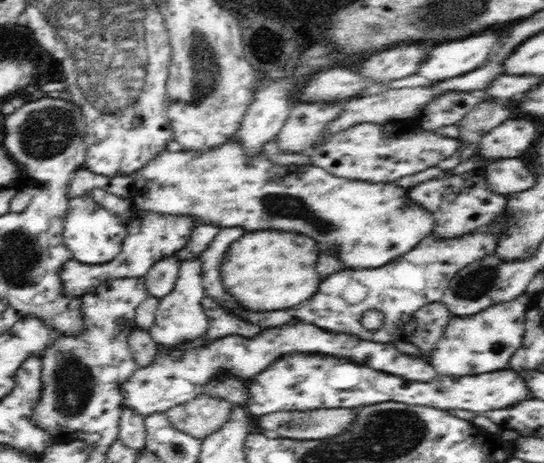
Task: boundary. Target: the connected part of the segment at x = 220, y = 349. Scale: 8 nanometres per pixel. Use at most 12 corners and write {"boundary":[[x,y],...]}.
{"boundary":[[312,324],[158,351],[121,385],[142,416],[250,381],[286,354],[328,354],[410,381],[438,372],[394,344]]}

